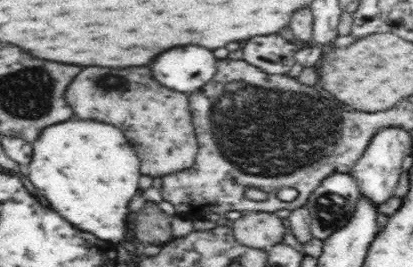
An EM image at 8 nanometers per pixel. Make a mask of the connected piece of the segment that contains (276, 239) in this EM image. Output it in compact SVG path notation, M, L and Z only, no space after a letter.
M249 212L249 215L229 224L237 243L261 250L282 243L284 235L289 232L285 221L275 213Z

